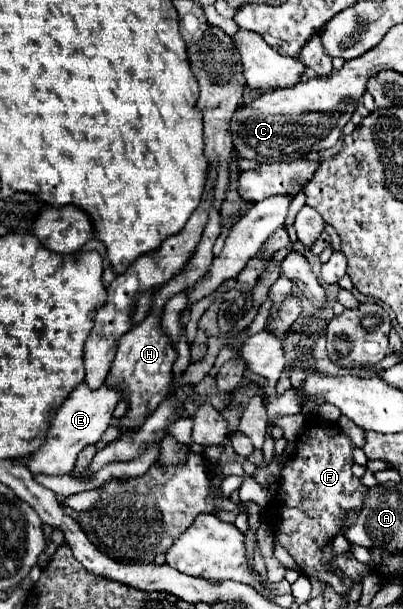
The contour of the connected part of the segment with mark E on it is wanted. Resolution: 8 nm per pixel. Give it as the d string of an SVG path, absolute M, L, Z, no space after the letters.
M82 381L80 385L76 385L76 389L70 393L70 397L62 403L62 407L58 409L52 425L50 425L50 433L46 437L46 443L32 455L28 469L32 473L48 473L48 475L66 475L70 473L70 469L74 469L76 465L76 455L90 443L96 443L102 433L110 427L110 421L114 417L114 409L120 401L122 393L118 387L110 387L110 385L102 385L96 391L92 391L86 381Z

